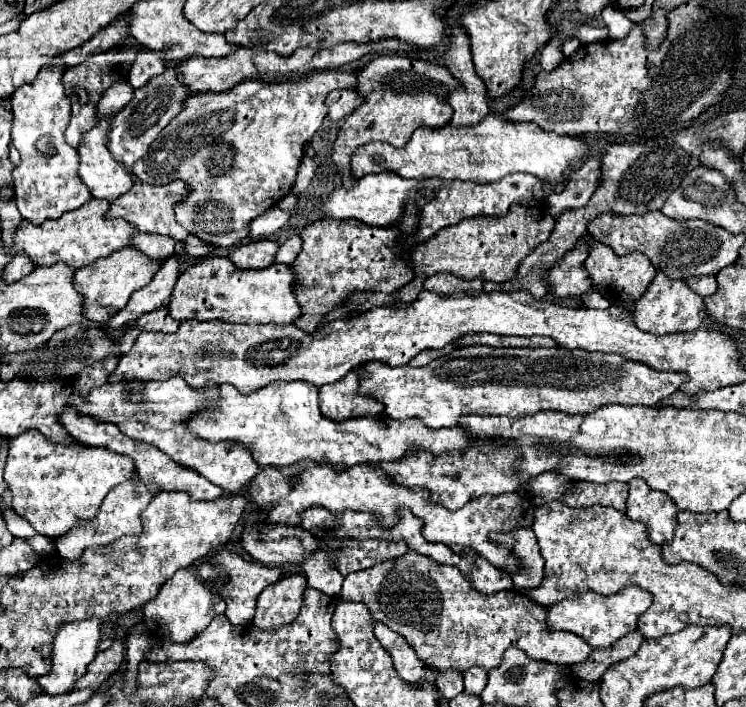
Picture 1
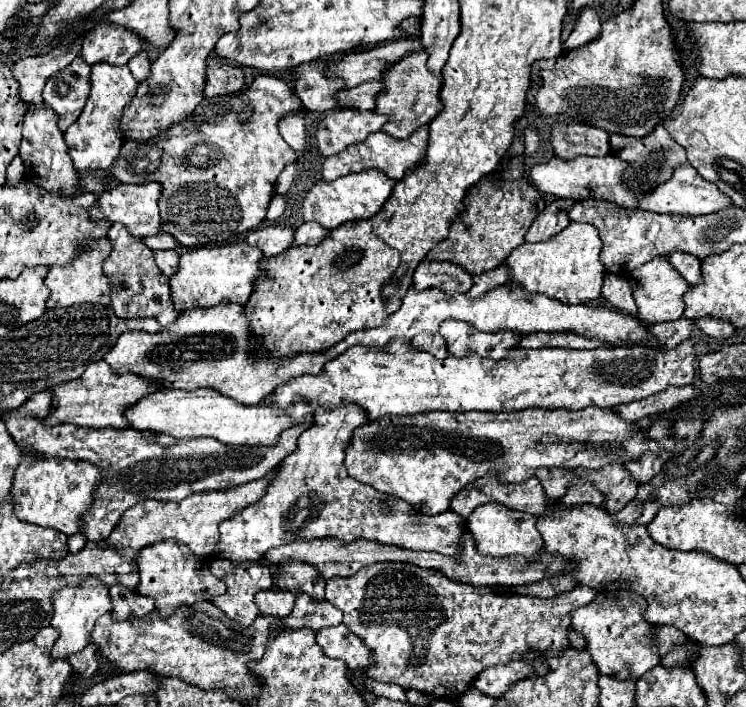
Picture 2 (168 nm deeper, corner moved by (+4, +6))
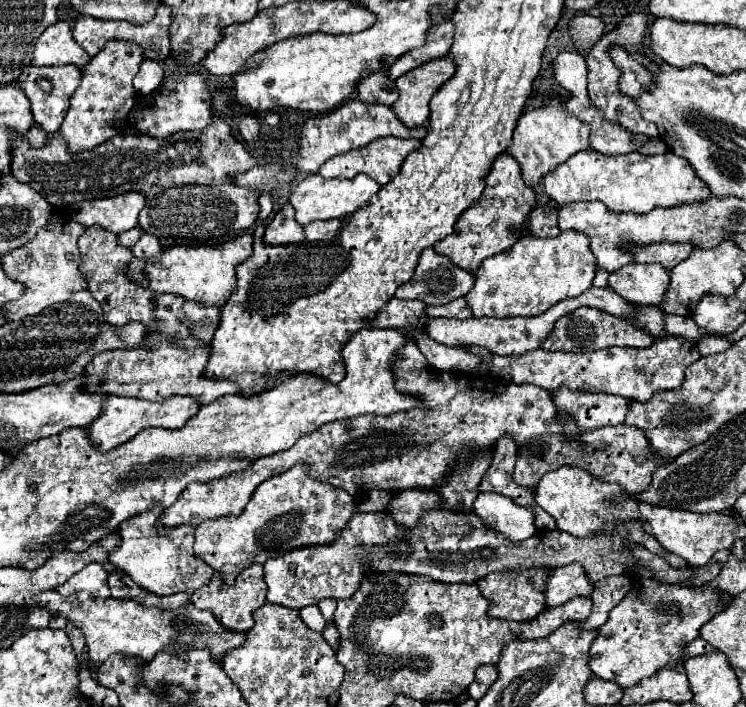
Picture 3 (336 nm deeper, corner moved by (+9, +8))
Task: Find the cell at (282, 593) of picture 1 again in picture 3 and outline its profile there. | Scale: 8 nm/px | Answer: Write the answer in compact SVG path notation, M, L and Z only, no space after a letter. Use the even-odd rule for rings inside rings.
M309 605L299 611L304 623L314 631L322 633L324 628L328 625L328 621L324 619L317 605Z

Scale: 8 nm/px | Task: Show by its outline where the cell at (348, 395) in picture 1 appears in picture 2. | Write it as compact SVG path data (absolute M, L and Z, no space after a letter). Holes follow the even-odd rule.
M347 403L335 409L319 407L315 415L317 427L301 433L297 449L277 467L277 473L269 481L267 493L257 503L237 511L231 519L219 525L221 541L217 545L217 557L231 559L235 563L257 561L267 549L295 539L315 537L337 537L345 543L369 539L407 549L437 551L453 559L461 555L465 519L459 513L417 513L403 499L383 495L347 475L343 465L345 447L349 445L353 431L369 421L367 413L359 405L355 407L355 403Z

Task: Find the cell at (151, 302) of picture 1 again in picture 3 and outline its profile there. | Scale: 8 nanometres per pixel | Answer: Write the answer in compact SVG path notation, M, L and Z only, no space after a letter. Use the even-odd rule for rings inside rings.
M142 233L142 237L130 247L130 251L134 253L134 257L138 259L150 259L150 257L156 257L162 253L162 247L160 247L160 241L156 239L156 235L152 233Z

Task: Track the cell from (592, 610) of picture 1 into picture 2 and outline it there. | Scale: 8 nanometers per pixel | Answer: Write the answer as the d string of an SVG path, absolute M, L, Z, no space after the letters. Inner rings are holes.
M635 591L599 593L589 605L573 609L571 625L587 641L587 651L603 675L617 677L641 677L645 671L659 663L659 655L651 641L653 625L645 623L643 611L647 607L645 597Z

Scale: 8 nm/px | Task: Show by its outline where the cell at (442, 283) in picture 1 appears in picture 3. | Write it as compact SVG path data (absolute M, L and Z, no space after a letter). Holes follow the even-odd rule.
M428 247L420 255L414 277L396 291L396 297L418 299L418 301L424 301L426 305L444 305L444 303L450 303L458 297L464 297L472 289L472 285L474 285L474 275L470 271L460 269L446 255L440 255L432 247Z

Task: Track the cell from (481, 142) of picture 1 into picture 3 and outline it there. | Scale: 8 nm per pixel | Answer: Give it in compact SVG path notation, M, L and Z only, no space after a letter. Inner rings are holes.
M384 137L384 139L376 139L370 145L366 145L364 149L354 149L352 153L344 153L340 157L332 157L330 161L326 161L320 167L320 175L326 179L352 179L360 173L370 175L374 181L378 181L380 185L386 185L388 181L392 181L394 175L398 175L402 161L406 159L406 155L414 149L418 149L420 143L416 143L416 139L396 139L396 137Z

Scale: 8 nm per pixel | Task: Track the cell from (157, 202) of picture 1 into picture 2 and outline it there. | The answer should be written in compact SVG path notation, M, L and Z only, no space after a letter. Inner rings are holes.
M147 183L147 185L119 185L113 191L105 191L99 197L99 207L93 207L89 215L93 219L109 219L123 223L131 235L135 237L153 237L163 231L163 223L159 217L159 197L161 197L161 183Z

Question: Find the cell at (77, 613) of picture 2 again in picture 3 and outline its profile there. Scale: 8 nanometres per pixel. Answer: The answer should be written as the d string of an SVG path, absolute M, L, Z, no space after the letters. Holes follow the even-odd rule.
M90 563L74 577L70 577L64 585L56 587L56 591L60 595L72 595L86 590L92 595L107 599L110 597L110 589L106 579L108 579L108 571L100 563Z

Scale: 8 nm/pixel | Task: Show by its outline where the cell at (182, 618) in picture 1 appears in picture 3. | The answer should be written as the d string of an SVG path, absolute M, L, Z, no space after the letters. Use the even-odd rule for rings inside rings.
M154 503L148 511L138 513L136 517L124 521L118 527L120 545L108 555L108 561L116 569L128 573L140 587L156 595L174 595L180 591L194 593L202 585L210 583L214 569L194 557L194 549L192 549L194 527L192 525L172 527L164 531L166 535L158 535L158 519L162 511L164 507L160 503Z

